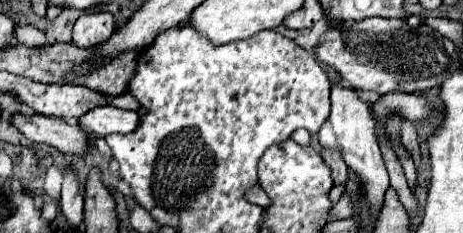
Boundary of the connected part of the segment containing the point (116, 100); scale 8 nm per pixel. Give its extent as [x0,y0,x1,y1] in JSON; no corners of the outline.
[107,92,141,111]

